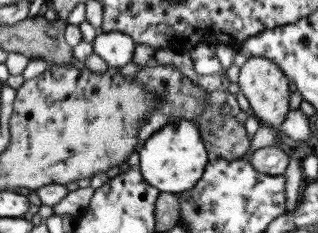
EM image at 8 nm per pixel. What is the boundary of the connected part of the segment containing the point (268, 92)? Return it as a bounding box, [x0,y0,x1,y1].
[238,56,290,127]

